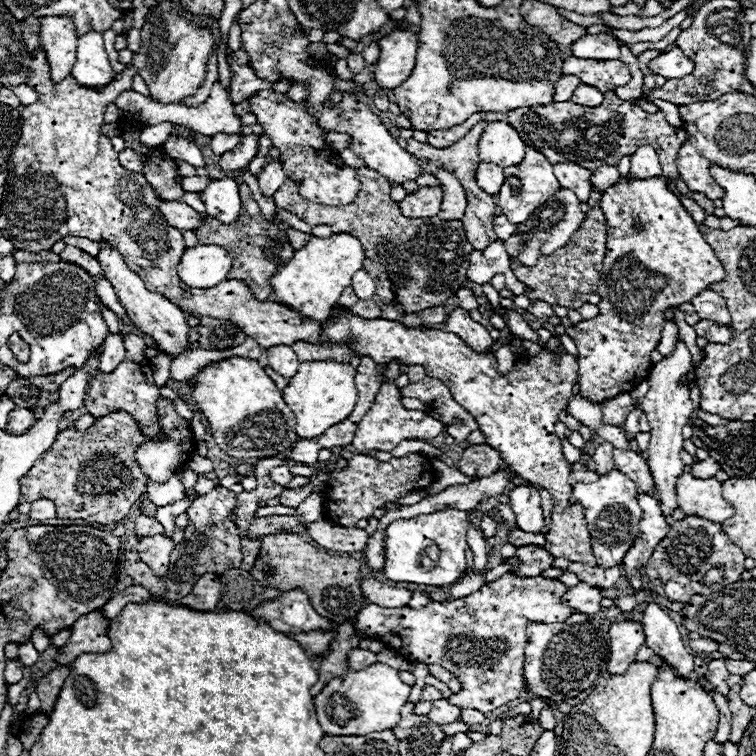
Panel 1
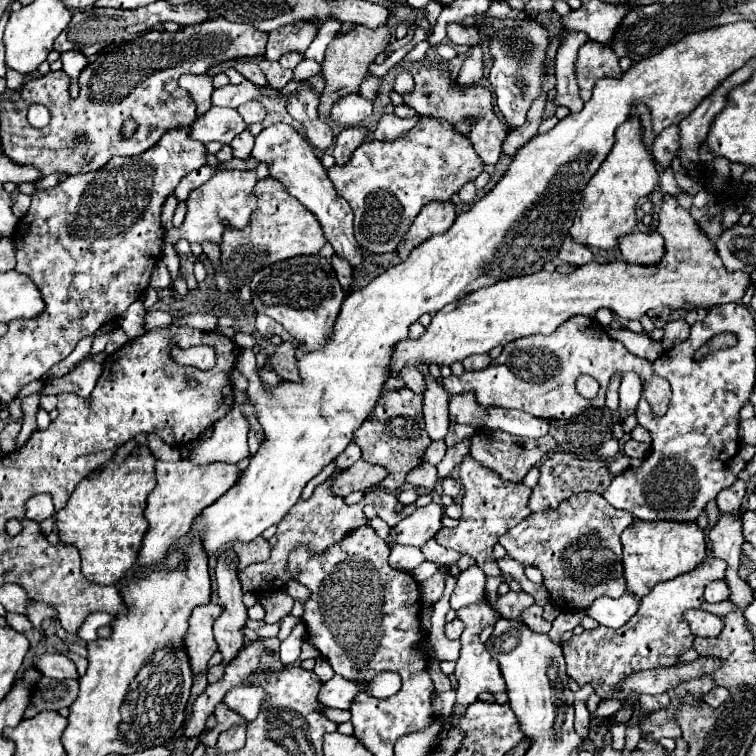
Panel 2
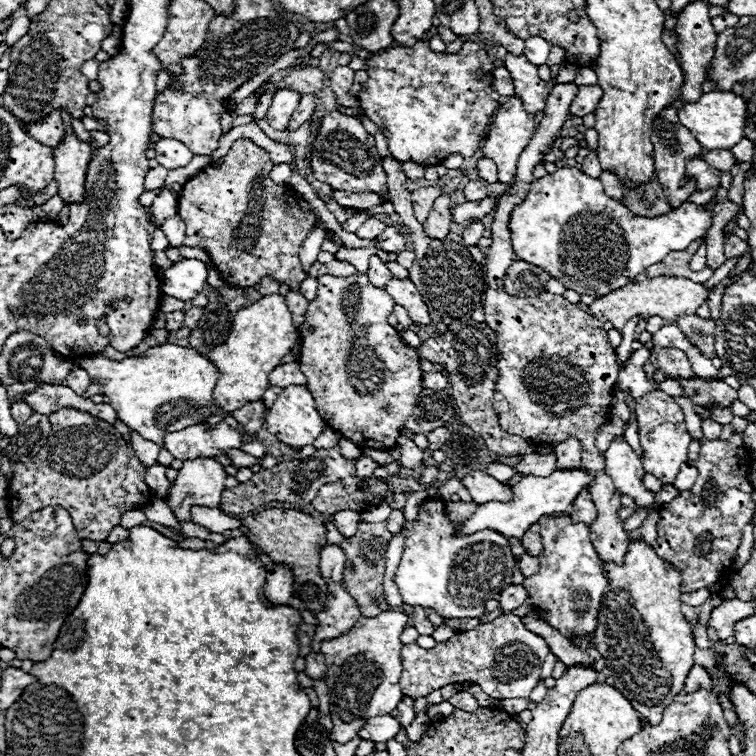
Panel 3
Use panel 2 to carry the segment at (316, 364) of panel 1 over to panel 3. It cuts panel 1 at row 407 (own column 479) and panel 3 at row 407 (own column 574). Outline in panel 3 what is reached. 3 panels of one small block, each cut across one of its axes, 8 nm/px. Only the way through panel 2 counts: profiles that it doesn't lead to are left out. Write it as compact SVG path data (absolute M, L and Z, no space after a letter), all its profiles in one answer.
M288 386L266 412L264 426L286 446L302 448L322 434L326 422L320 418L306 386Z

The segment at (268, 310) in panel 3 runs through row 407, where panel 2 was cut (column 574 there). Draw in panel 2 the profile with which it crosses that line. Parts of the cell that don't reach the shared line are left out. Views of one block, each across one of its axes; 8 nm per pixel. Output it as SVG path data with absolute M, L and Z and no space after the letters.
M632 116L616 130L616 142L612 152L582 192L580 208L576 210L574 224L570 228L572 240L600 250L616 248L620 236L632 234L632 230L636 228L636 202L640 200L640 196L648 196L656 188L656 184L658 172L652 164L652 156L642 144L640 120Z

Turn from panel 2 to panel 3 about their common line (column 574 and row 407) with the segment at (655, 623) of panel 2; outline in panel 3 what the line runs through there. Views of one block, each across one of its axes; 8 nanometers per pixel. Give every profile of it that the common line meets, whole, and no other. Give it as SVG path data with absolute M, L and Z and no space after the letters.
M652 390L636 400L634 414L640 432L640 446L644 450L642 454L644 470L648 474L654 474L658 480L662 480L662 484L670 484L680 472L680 466L688 460L686 452L688 452L688 444L692 442L692 436L686 432L684 426L682 408L666 392Z

